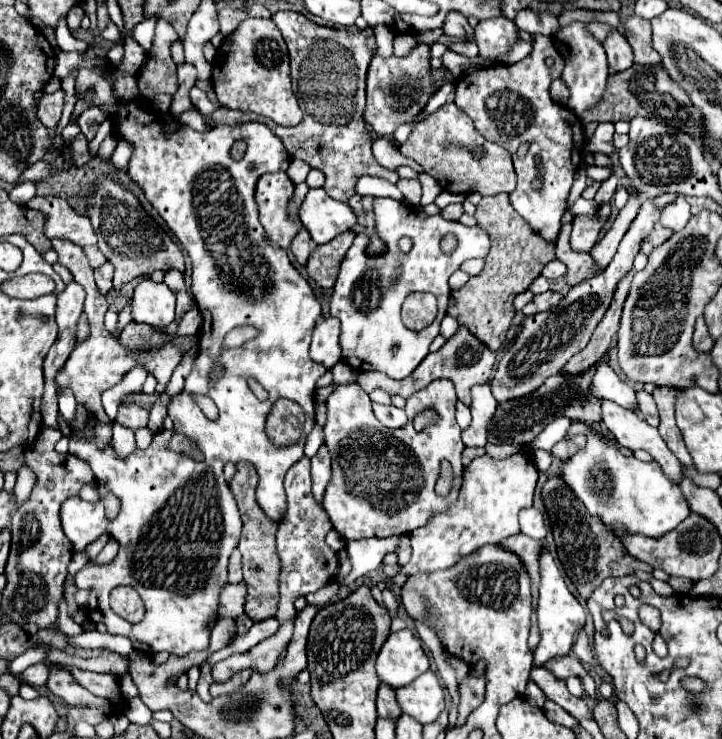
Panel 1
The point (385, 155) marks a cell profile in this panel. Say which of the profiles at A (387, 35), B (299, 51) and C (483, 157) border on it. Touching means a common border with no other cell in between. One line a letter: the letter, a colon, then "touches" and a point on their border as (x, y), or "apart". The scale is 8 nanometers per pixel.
A: apart
B: touches (377, 160)
C: touches (411, 159)

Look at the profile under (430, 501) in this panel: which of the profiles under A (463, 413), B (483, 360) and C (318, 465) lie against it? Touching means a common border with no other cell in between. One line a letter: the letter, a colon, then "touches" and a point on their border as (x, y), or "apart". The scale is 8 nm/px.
A: touches (455, 416)
B: touches (441, 378)
C: touches (330, 473)

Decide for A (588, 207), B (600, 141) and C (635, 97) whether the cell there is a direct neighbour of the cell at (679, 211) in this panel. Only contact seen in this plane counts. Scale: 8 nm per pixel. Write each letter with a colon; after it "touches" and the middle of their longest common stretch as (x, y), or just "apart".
A: apart
B: apart
C: apart

